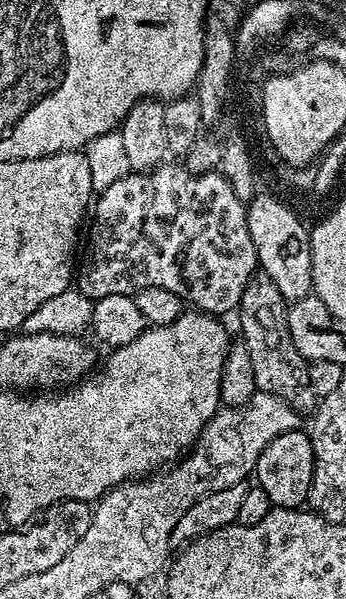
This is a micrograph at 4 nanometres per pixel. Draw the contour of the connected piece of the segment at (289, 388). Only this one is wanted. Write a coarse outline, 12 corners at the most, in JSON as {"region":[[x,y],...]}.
{"region":[[262,271],[238,317],[257,389],[300,414],[315,409],[309,361],[288,304]]}

